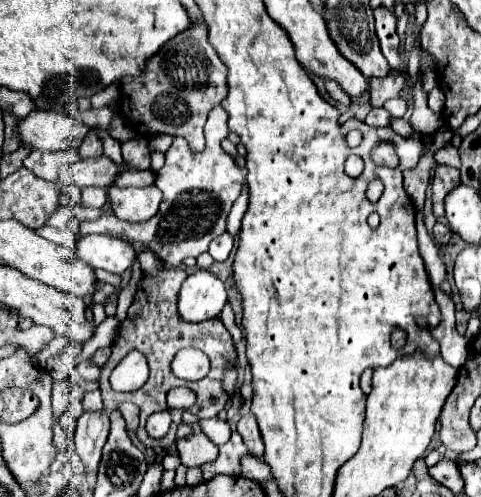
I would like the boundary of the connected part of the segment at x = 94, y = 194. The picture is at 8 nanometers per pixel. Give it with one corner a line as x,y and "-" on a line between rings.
99,187
82,189
82,205
84,207
103,207
107,199
107,191

